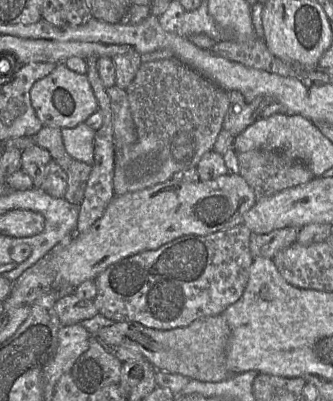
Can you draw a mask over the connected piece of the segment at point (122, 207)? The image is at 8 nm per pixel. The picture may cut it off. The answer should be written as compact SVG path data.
M226 174L210 181L200 180L197 182L188 182L185 180L175 181L173 179L170 179L152 187L148 187L135 192L129 192L124 195L114 196L107 205L103 215L97 221L95 221L88 230L83 233L75 234L74 236L72 236L71 241L55 257L55 270L57 272L57 275L56 279L53 282L53 289L56 289L57 286L59 286L59 283L69 283L74 287L78 287L84 281L95 280L101 272L103 272L112 264L115 264L124 258L127 258L143 251L158 249L162 245L173 241L179 237L190 234L208 235L220 230L229 229L238 224L242 224L244 214L256 203L256 201L257 199L253 189L248 185L248 183L240 174Z

